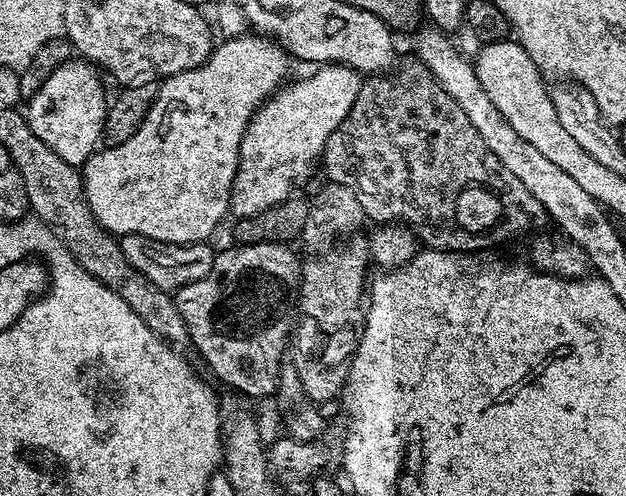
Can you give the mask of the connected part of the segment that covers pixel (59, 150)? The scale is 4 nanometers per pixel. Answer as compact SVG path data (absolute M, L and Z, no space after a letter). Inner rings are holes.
M83 59L67 60L42 82L42 90L27 101L26 115L34 134L42 138L58 158L77 166L83 166L97 151L104 134L104 115L110 100L107 95L104 97L104 84L99 75L101 73Z

